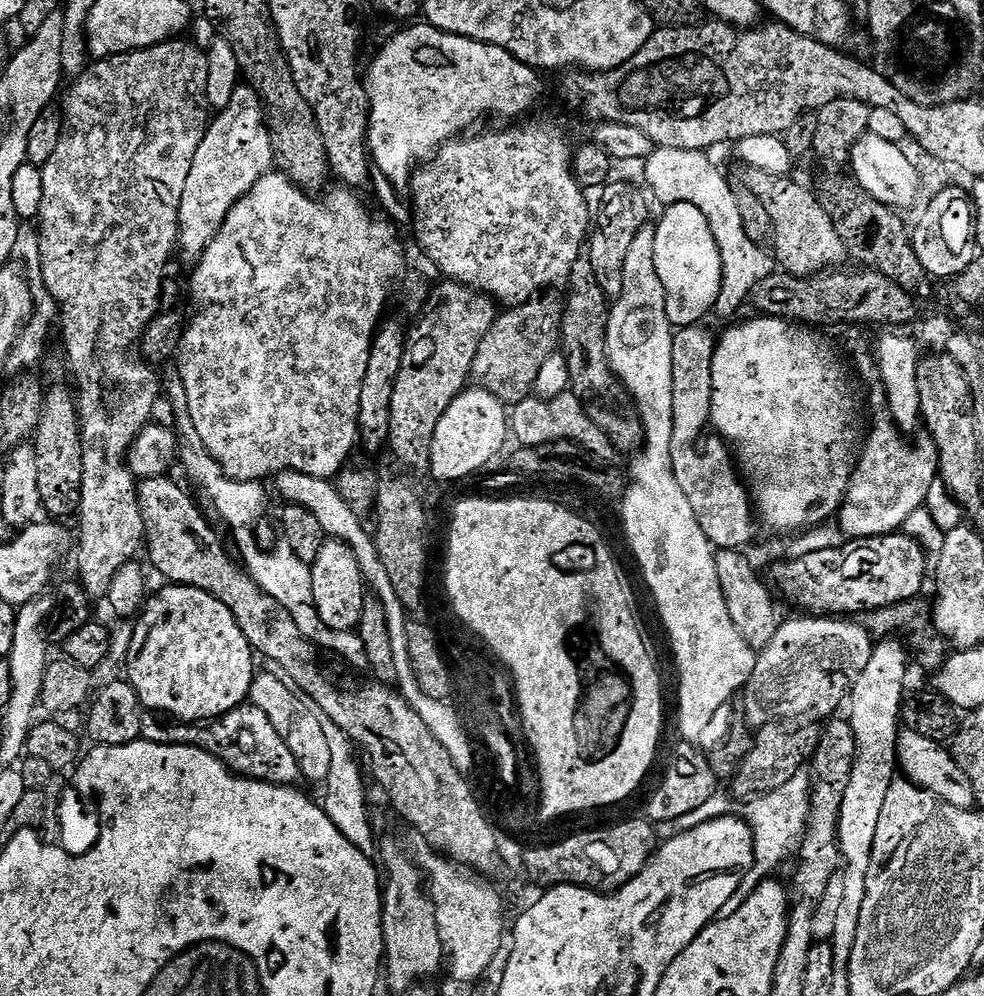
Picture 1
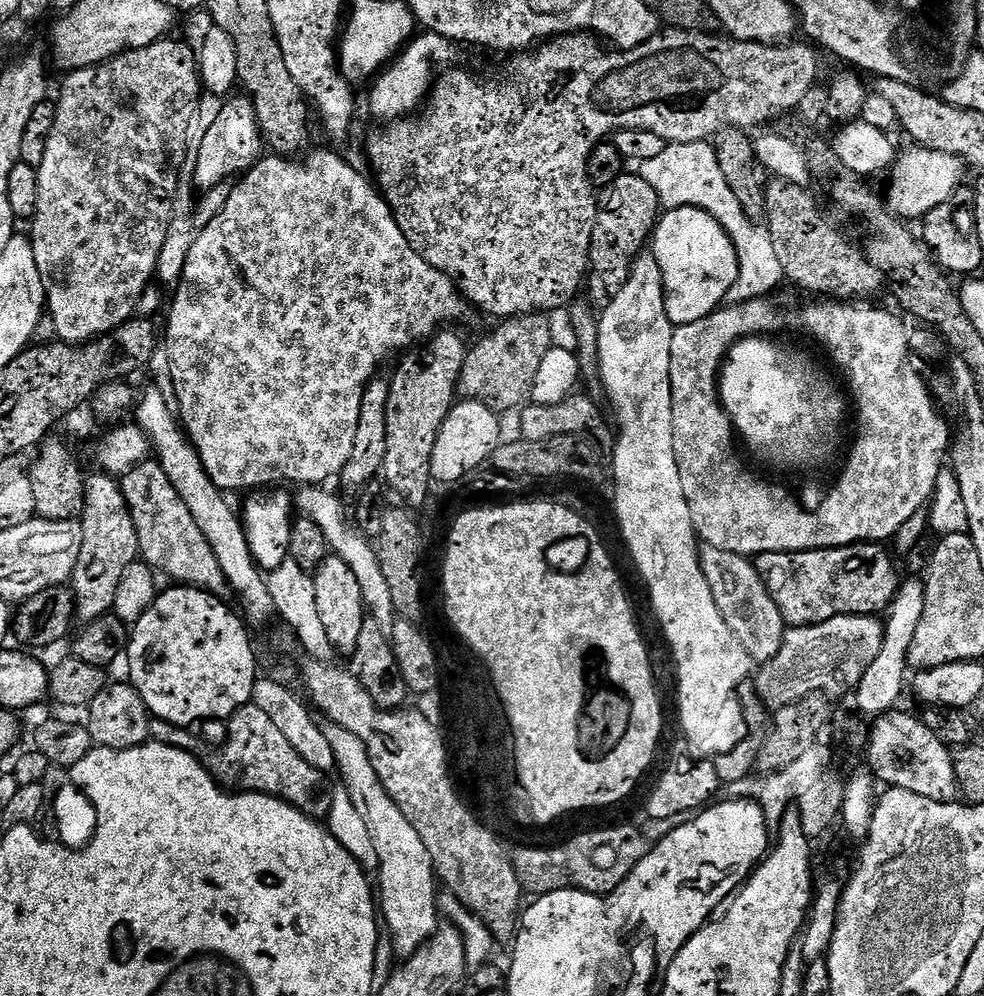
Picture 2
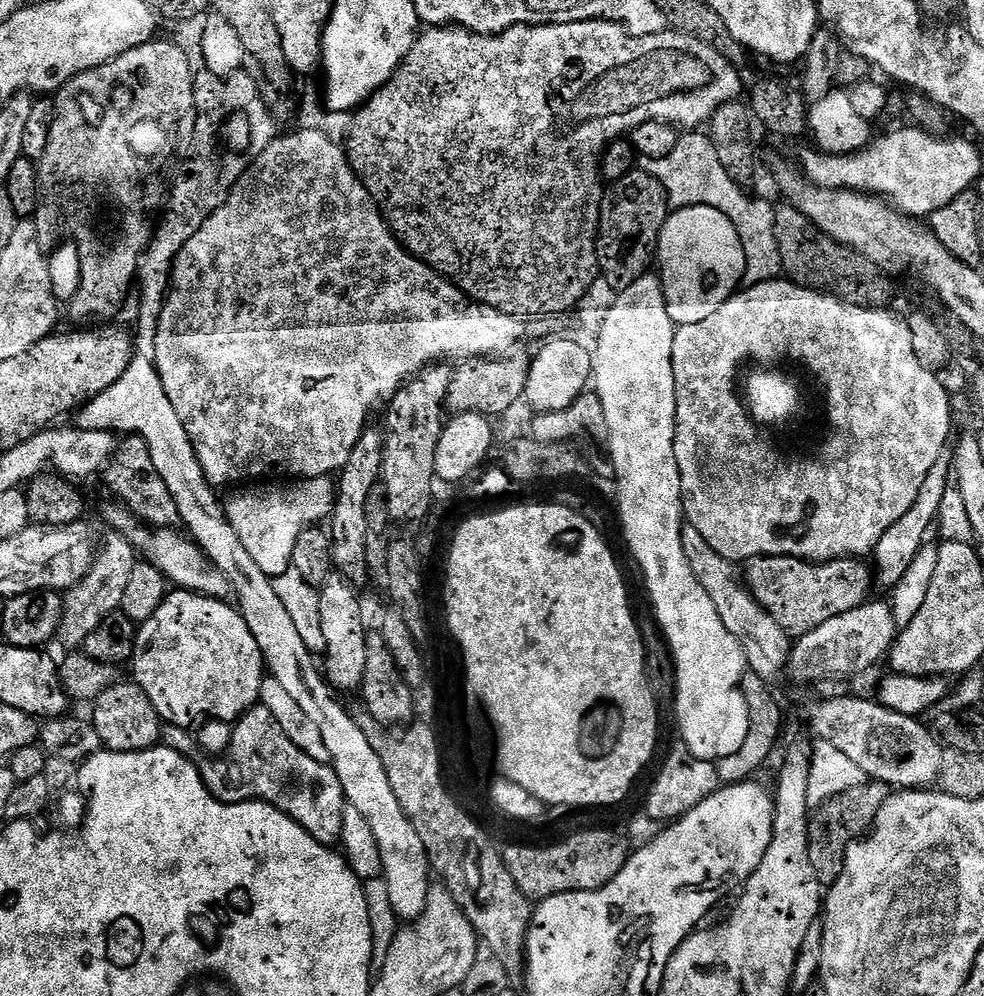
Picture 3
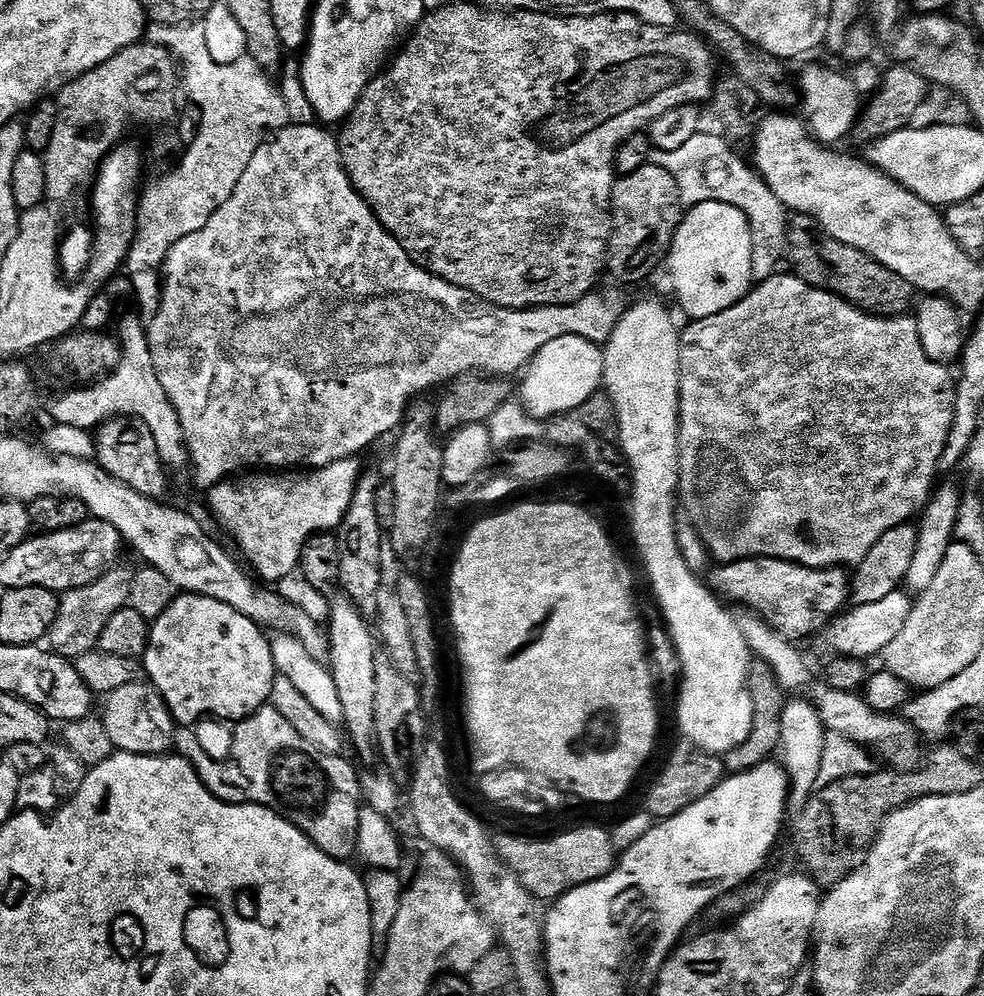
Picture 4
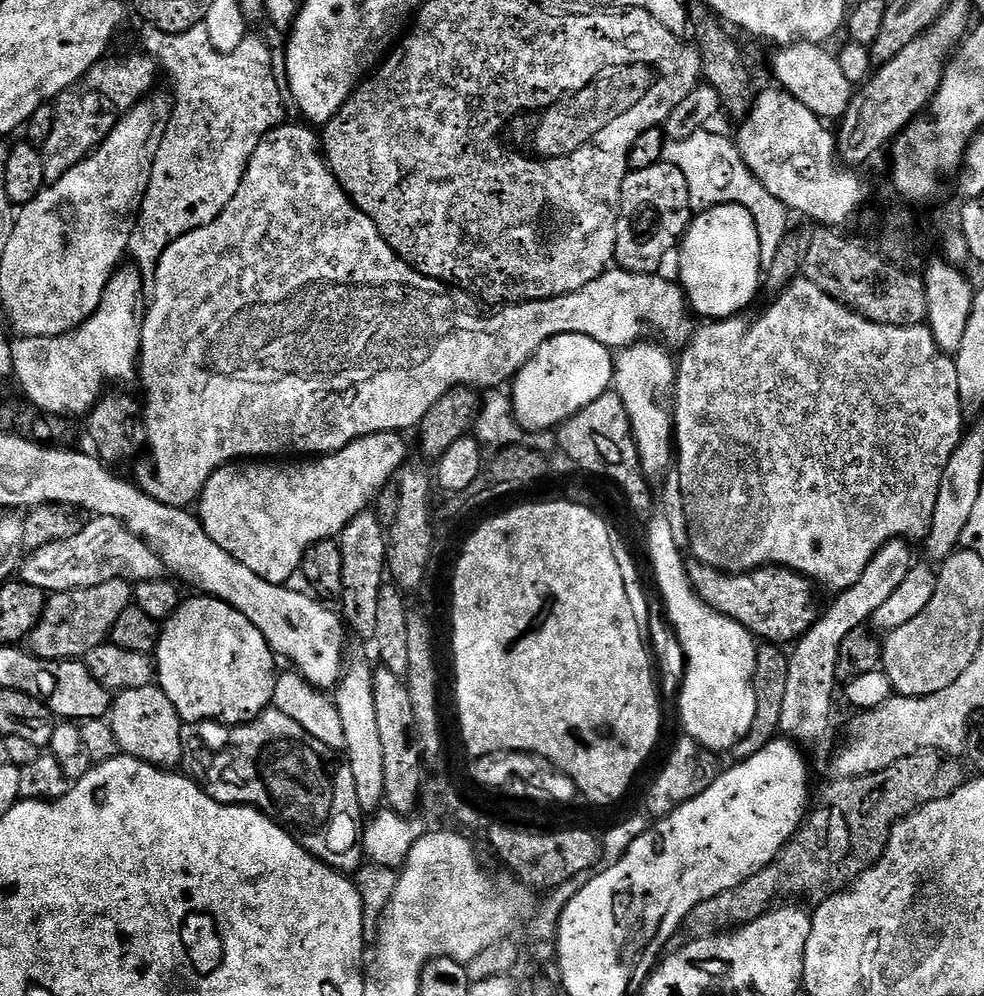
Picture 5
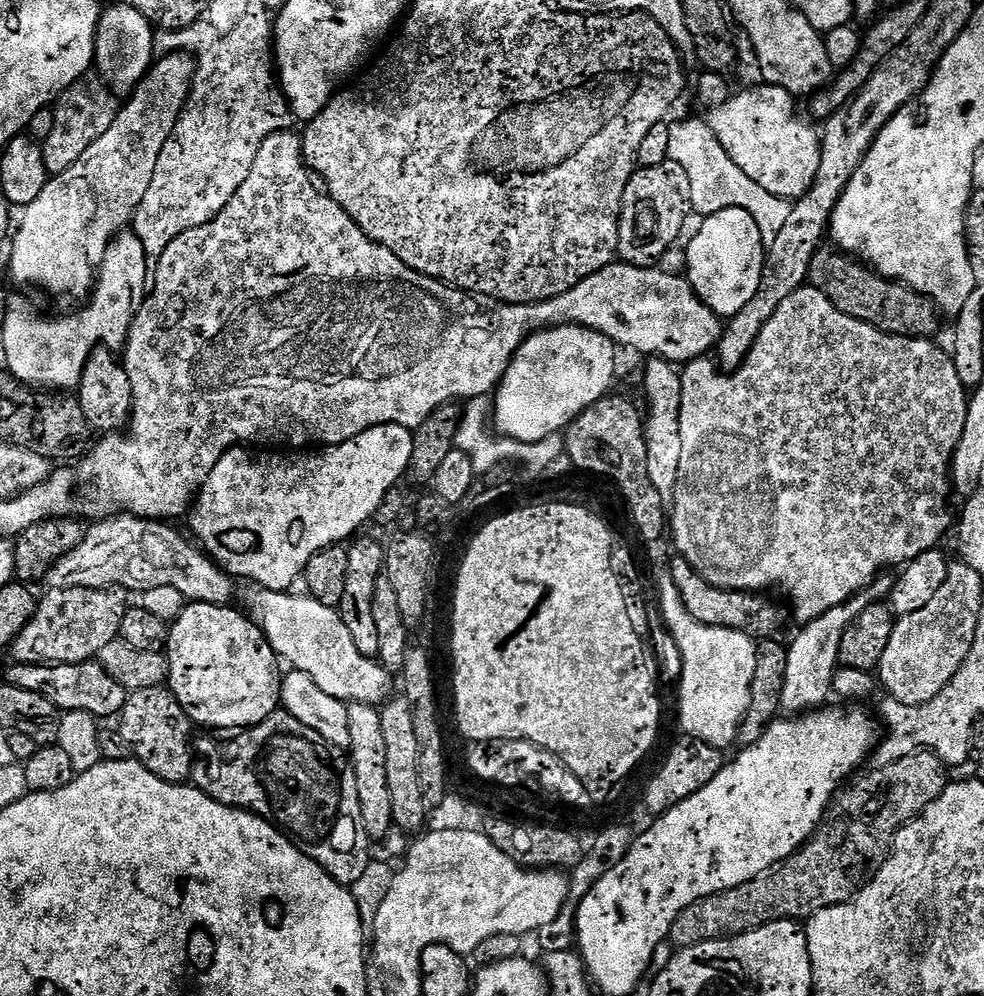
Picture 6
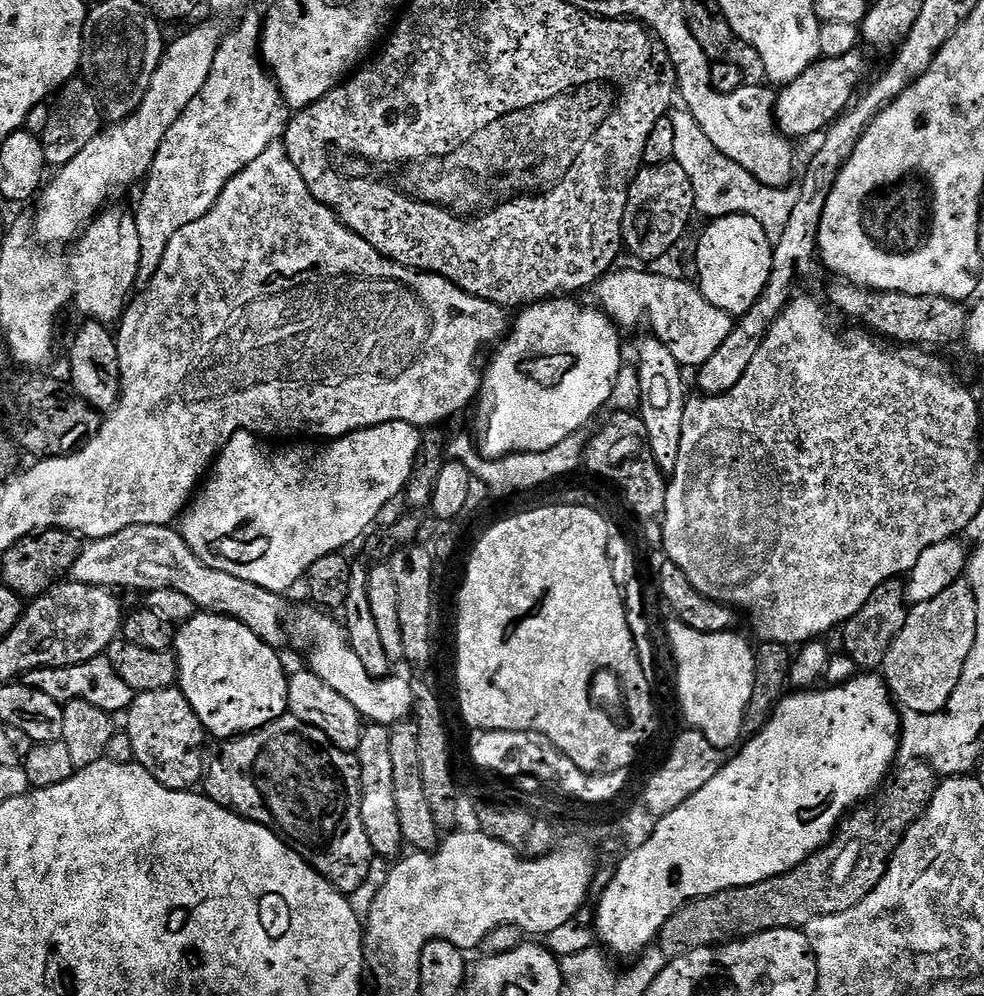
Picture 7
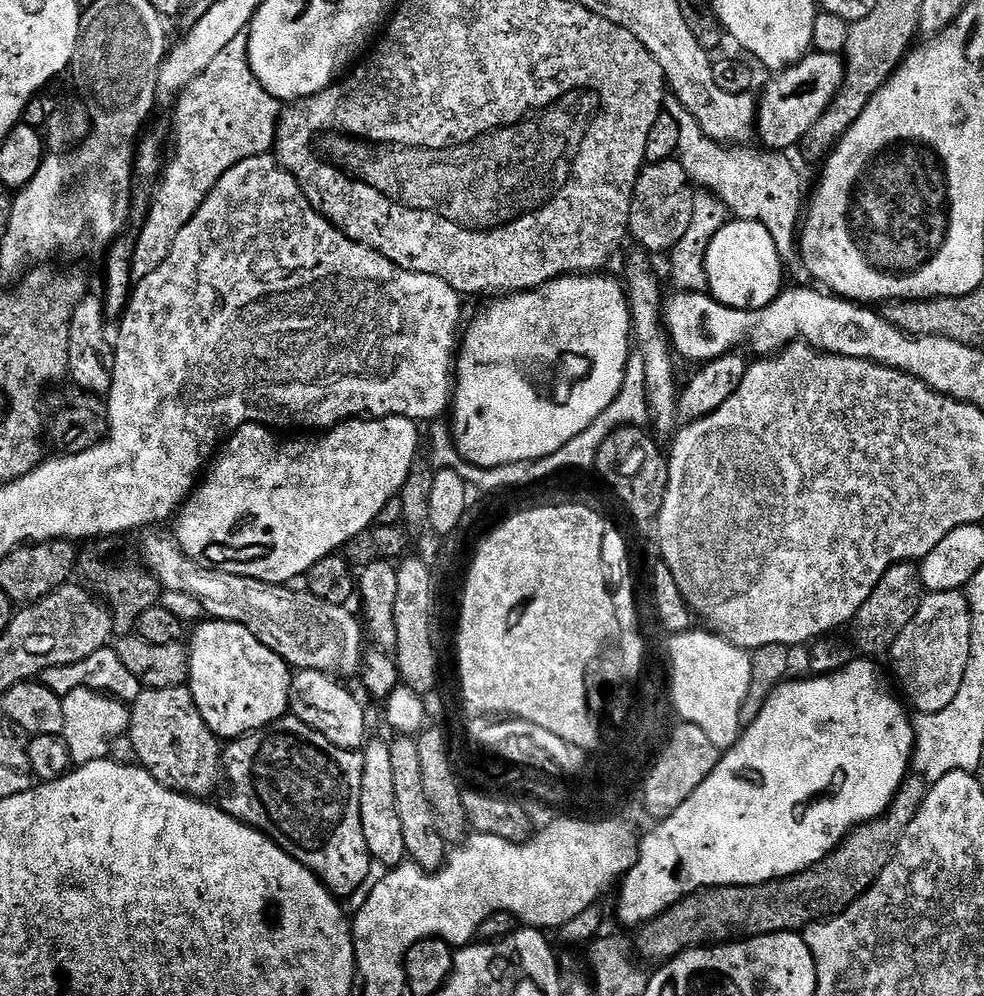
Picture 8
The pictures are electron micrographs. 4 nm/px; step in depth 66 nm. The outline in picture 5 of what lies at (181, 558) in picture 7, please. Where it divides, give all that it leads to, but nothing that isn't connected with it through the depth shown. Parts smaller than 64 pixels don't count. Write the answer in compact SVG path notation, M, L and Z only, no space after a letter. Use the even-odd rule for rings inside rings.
M98 516L85 523L82 534L66 538L66 542L37 548L25 555L18 576L24 583L38 586L46 594L55 594L75 588L102 586L102 582L111 580L159 580L165 572L163 556L155 552L141 536L136 536L121 520Z

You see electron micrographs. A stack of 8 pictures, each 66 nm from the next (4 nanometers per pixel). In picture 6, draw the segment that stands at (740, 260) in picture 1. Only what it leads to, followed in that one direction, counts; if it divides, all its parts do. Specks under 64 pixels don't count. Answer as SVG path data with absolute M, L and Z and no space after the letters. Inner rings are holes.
M707 121L672 122L669 128L671 132L668 157L678 162L689 175L693 211L701 217L706 217L713 216L718 210L744 209L758 223L765 247L773 245L779 231L786 226L787 219L790 218L793 203L778 198L777 195L767 194L758 182L751 181L735 166L734 160L726 154L722 144L714 138L714 132L710 130Z

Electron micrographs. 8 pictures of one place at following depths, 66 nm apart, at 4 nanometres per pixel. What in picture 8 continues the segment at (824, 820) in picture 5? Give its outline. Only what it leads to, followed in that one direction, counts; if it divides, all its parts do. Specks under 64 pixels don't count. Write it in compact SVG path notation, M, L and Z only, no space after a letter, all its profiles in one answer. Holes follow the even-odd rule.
M909 775L883 816L855 828L835 852L805 872L765 884L705 888L692 896L683 896L677 904L639 929L640 937L636 936L634 940L639 955L660 960L656 962L667 962L690 948L753 940L755 936L775 932L794 932L807 928L813 922L839 916L867 892L882 870L886 870L902 834L906 834L910 822L914 822L928 789L929 785L919 776Z

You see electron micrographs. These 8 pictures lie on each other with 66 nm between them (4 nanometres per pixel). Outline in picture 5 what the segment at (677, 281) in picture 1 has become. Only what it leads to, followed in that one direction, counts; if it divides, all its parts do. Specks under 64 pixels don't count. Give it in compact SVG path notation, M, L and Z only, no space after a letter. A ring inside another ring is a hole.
M720 204L701 211L688 225L679 245L680 276L678 283L684 289L691 311L705 321L727 320L741 315L743 308L752 304L756 291L762 288L762 269L760 267L759 234L754 218L745 206Z

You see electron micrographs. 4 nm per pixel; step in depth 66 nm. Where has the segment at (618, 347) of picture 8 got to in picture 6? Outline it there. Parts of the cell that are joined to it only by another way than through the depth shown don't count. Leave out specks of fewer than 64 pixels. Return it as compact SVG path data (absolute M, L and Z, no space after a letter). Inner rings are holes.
M576 324L536 330L521 344L494 393L494 428L501 436L518 442L539 442L563 433L576 417L609 395L616 376L617 345L602 334Z

